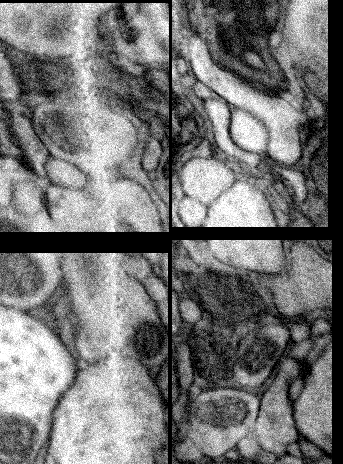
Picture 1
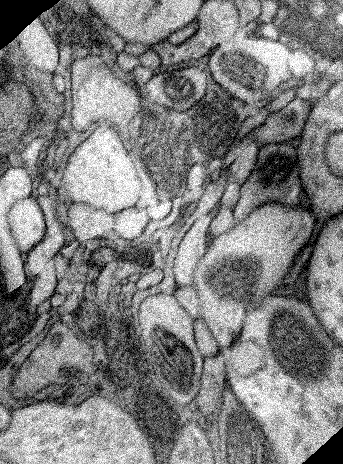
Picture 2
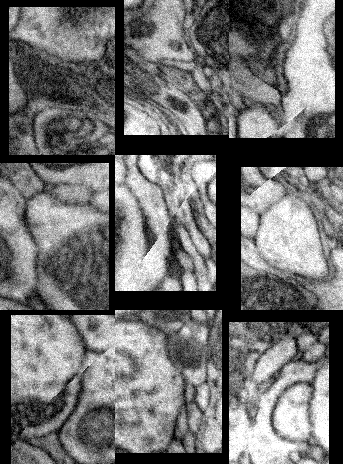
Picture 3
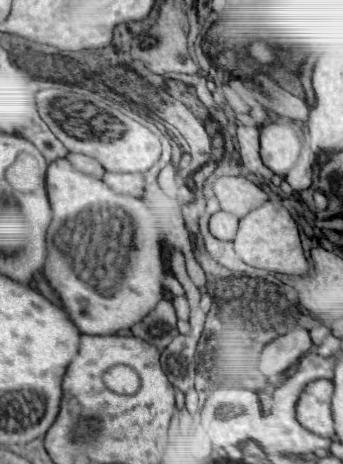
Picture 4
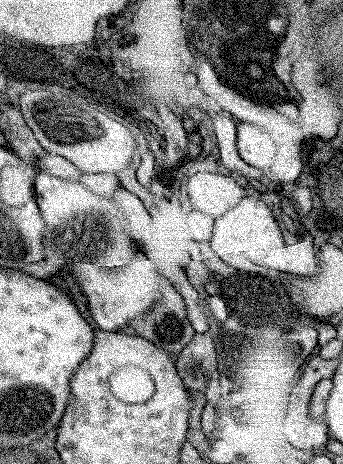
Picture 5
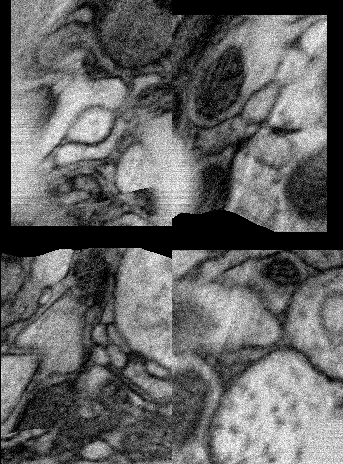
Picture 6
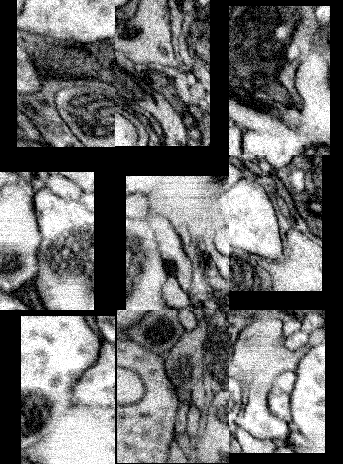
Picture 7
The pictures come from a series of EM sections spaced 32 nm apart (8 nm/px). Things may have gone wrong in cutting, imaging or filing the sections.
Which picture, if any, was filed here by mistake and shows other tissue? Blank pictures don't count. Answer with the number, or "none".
none

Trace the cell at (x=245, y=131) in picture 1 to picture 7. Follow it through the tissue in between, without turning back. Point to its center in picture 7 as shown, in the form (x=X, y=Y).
(x=262, y=150)

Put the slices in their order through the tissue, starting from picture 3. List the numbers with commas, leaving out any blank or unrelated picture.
3, 4, 7, 5, 2, 6, 1

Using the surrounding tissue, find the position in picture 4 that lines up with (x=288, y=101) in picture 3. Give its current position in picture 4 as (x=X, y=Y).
(x=315, y=117)

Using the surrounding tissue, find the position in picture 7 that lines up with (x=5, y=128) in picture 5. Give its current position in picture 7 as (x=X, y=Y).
(x=41, y=126)

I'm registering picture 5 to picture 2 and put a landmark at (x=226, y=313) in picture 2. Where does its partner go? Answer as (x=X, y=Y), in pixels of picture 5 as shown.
(x=60, y=206)

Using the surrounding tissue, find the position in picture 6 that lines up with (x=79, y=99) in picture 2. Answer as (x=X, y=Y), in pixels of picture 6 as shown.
(x=44, y=321)

